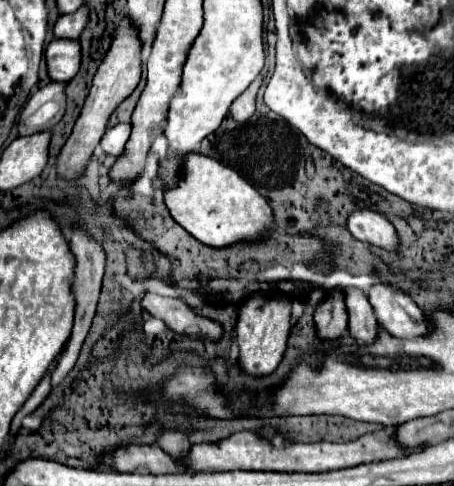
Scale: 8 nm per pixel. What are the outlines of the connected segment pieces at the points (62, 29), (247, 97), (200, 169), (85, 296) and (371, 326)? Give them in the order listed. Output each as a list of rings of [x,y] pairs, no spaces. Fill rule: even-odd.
[[[84,4],[80,10],[72,12],[72,14],[64,14],[58,18],[56,26],[54,26],[54,36],[56,38],[78,38],[80,32],[86,28],[90,20],[90,10],[88,6]]]
[[[258,76],[230,106],[230,114],[234,116],[234,120],[238,122],[246,122],[252,114],[254,114],[254,100],[258,94],[258,88],[262,86],[262,76]]]
[[[190,154],[186,158],[178,186],[166,190],[164,202],[172,218],[188,234],[212,248],[260,242],[276,230],[274,214],[266,200],[236,170],[202,154]]]
[[[80,228],[74,230],[72,238],[70,238],[70,248],[72,248],[72,254],[76,258],[76,266],[74,266],[74,280],[72,280],[72,292],[74,292],[74,298],[76,298],[76,306],[74,306],[74,328],[72,328],[72,336],[70,336],[70,342],[66,344],[66,350],[62,352],[54,372],[50,374],[50,386],[56,388],[66,376],[68,372],[74,368],[76,360],[78,360],[78,354],[82,350],[82,344],[88,336],[88,330],[92,326],[92,318],[94,318],[94,312],[96,312],[96,302],[98,302],[98,296],[100,296],[100,288],[102,288],[102,276],[104,276],[104,250],[102,246],[94,244]]]
[[[346,288],[346,308],[348,308],[348,330],[350,336],[360,344],[372,344],[378,338],[378,320],[374,310],[366,298],[366,294],[358,288]]]

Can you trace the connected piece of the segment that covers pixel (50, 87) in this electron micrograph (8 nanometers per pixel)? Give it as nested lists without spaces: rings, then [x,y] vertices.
[[[50,82],[44,88],[36,90],[18,118],[20,136],[48,130],[62,120],[66,112],[66,82]]]

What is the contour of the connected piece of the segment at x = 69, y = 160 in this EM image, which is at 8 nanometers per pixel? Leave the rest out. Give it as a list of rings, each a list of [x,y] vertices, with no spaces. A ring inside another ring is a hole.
[[[122,22],[116,30],[116,36],[110,44],[110,50],[106,52],[102,64],[98,66],[98,72],[94,76],[94,82],[92,82],[92,88],[86,96],[86,102],[84,102],[84,108],[80,112],[80,118],[76,120],[74,124],[74,130],[72,130],[72,136],[68,138],[68,142],[64,144],[60,156],[58,156],[58,164],[56,164],[56,172],[62,180],[78,180],[82,178],[92,154],[94,154],[94,148],[98,146],[100,138],[104,136],[106,132],[106,126],[108,126],[108,120],[110,120],[110,114],[118,108],[120,102],[124,102],[138,86],[140,82],[140,40],[138,40],[138,32],[134,26],[130,26],[128,22]]]

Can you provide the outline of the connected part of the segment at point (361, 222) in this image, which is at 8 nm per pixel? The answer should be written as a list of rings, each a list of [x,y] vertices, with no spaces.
[[[356,210],[348,216],[350,234],[366,244],[380,246],[386,252],[400,252],[400,238],[396,238],[396,228],[392,222],[372,210]]]

